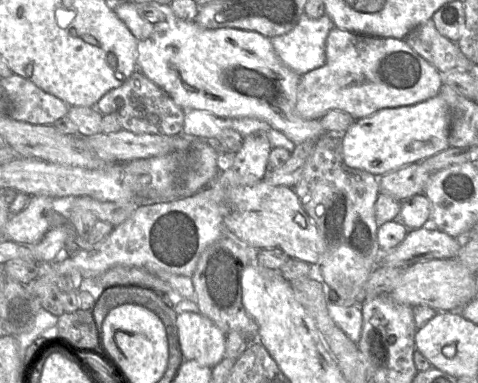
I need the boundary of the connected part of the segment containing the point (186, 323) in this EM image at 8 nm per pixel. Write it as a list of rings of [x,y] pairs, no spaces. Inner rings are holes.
[[[179,313],[177,326],[186,360],[213,367],[225,357],[226,334],[202,313]]]

